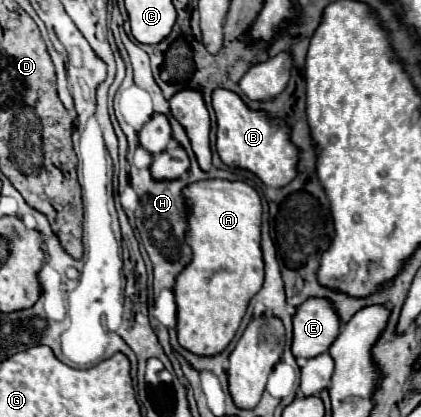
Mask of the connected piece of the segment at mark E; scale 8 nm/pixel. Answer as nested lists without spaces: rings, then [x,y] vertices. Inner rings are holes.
[[[309,298],[293,316],[293,344],[295,358],[315,358],[329,350],[341,330],[339,318],[325,298]]]

